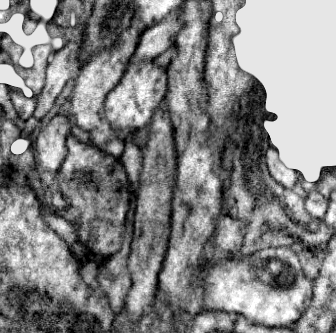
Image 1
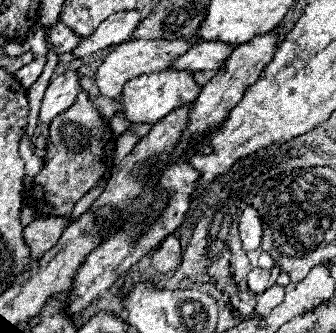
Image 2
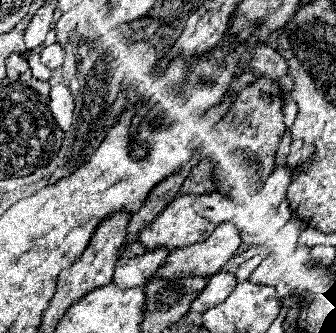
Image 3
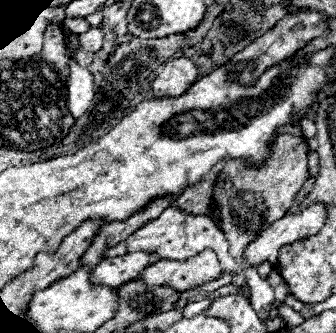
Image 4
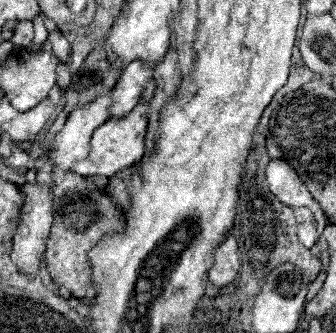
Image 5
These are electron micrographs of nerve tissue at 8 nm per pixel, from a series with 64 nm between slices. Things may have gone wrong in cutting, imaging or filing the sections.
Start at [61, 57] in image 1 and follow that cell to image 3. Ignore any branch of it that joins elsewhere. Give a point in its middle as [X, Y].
[218, 286]

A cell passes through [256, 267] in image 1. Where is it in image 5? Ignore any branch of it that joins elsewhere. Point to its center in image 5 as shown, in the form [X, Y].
[277, 310]

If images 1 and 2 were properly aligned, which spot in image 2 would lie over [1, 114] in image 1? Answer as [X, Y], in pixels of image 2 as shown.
[39, 36]

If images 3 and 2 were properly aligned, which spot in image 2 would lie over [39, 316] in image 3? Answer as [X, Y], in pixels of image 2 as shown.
[299, 23]

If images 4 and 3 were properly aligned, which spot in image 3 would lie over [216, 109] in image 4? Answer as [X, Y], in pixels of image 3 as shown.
[188, 77]

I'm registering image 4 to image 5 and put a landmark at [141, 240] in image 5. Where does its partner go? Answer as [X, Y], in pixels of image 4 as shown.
[223, 147]

